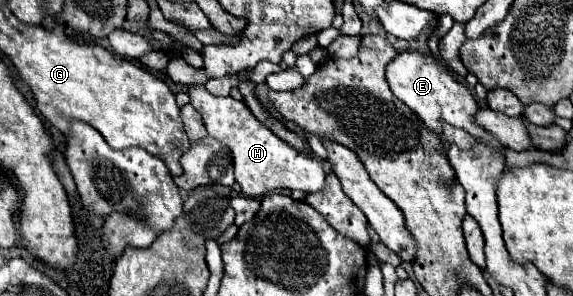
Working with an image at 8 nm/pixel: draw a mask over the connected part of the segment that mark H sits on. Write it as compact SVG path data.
M189 84L187 88L191 104L203 116L209 136L215 136L215 140L231 150L235 180L245 196L263 198L265 194L283 188L313 194L325 188L325 172L321 162L275 138L275 134L265 124L261 124L243 102L233 100L231 96L213 96L203 84Z

